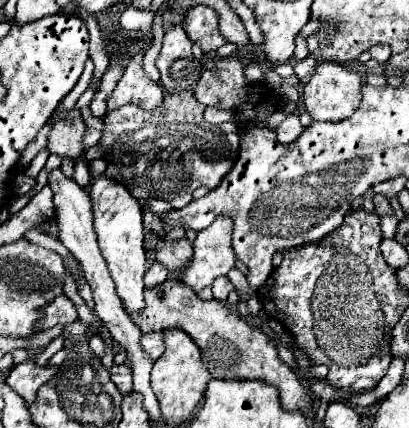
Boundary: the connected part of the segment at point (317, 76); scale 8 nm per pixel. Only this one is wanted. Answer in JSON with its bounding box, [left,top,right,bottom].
[302,61,362,121]

